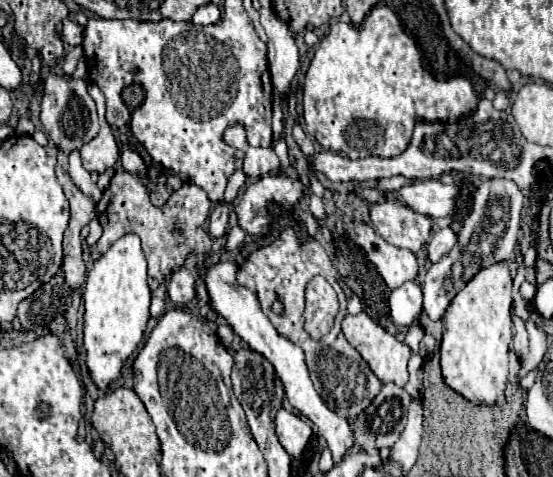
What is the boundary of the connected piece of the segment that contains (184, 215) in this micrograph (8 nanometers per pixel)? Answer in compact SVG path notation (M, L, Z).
M116 170L108 190L104 190L100 202L96 204L98 220L102 224L100 240L90 248L90 258L98 260L118 238L124 234L136 234L142 240L142 250L148 260L148 286L156 290L160 282L164 282L172 272L184 266L184 260L190 252L208 252L210 236L204 232L204 223L210 214L210 200L199 186L184 184L176 190L164 206L154 206L150 202L148 190L136 174L128 174L126 170Z

